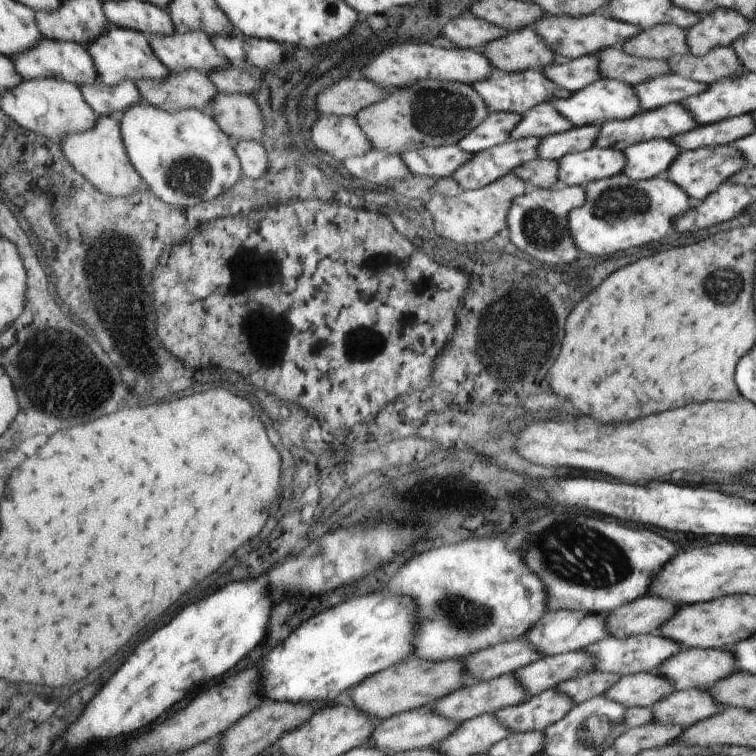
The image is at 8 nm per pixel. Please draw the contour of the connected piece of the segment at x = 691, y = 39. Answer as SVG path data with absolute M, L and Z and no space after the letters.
M725 7L699 17L694 27L684 29L687 48L693 56L703 56L715 47L728 47L752 26L748 18Z

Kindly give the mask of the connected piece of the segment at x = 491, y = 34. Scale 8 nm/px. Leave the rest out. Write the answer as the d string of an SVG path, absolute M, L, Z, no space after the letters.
M476 16L458 17L455 21L446 24L442 32L444 38L454 44L455 47L474 49L482 54L487 43L508 33L505 29Z

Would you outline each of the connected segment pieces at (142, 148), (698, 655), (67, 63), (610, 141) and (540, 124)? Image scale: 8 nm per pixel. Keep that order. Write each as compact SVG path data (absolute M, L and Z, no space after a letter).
M144 100L142 104L130 108L121 119L124 140L127 141L132 162L143 176L146 187L169 205L187 207L214 200L218 194L234 186L242 174L239 154L236 154L236 150L232 150L230 138L209 111L186 108L186 110L168 112Z
M682 649L652 673L671 681L676 691L710 688L738 672L734 652L726 649Z
M44 36L44 40L36 48L32 48L32 52L24 52L24 56L16 56L12 60L15 62L18 72L26 80L38 80L38 78L66 79L72 84L77 84L80 88L101 82L94 56L85 46L76 44L76 42L60 42L60 40L50 40Z
M669 103L667 106L653 109L650 112L638 112L636 116L632 116L628 120L612 120L602 124L600 126L602 132L596 138L596 147L626 150L628 146L634 146L634 144L640 144L640 142L674 138L678 134L694 130L698 124L692 118L692 114L684 109L683 104Z
M541 103L522 116L520 122L512 130L510 140L530 137L541 139L545 136L568 132L574 127L574 124L562 116L554 106L549 103Z

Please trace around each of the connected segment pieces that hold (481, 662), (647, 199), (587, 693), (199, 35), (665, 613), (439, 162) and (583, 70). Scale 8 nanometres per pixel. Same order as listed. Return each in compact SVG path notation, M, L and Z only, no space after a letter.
M526 638L496 644L464 659L468 676L462 686L510 675L540 658L542 654Z
M620 173L588 183L584 188L586 202L568 213L568 224L574 244L588 256L602 256L620 248L662 240L674 216L688 212L687 192L668 178L634 181Z
M589 671L583 676L561 683L558 690L574 698L578 704L604 695L619 682L619 678L620 676L613 673Z
M186 32L186 34L168 34L168 36L160 36L154 34L149 38L152 50L156 52L156 56L174 72L184 72L184 70L199 70L200 72L214 72L214 70L226 70L229 63L222 54L216 50L215 42L204 32Z
M645 595L616 608L605 618L609 637L626 639L635 635L656 633L680 606L668 600Z
M446 145L420 150L414 148L404 152L400 158L410 168L412 175L446 178L454 176L468 160L472 160L472 153L458 145Z
M596 54L576 59L557 59L543 74L560 88L570 93L583 90L600 79L600 64Z

